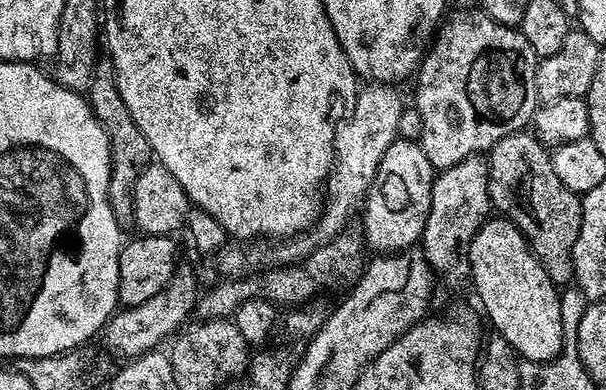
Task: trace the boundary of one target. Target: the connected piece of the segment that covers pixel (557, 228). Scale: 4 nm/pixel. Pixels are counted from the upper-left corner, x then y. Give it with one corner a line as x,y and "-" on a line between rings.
532,132
512,133
499,139
488,150
487,160
492,208
516,225
553,284
568,286
574,280
573,252
581,230
581,197
559,183
550,150

